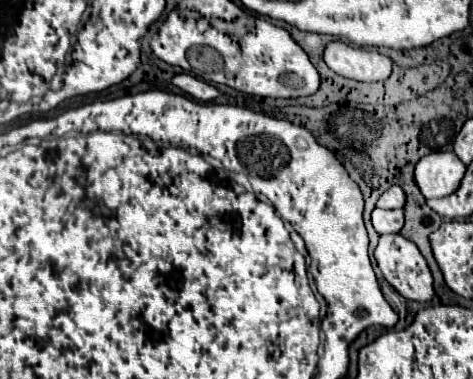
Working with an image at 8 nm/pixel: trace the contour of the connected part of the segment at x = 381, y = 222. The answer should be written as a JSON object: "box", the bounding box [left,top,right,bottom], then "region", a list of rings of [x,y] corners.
{"box":[371,209,403,235],"region":[[[373,209],[371,223],[379,235],[399,233],[403,227],[403,209],[387,211],[387,209]]]}

